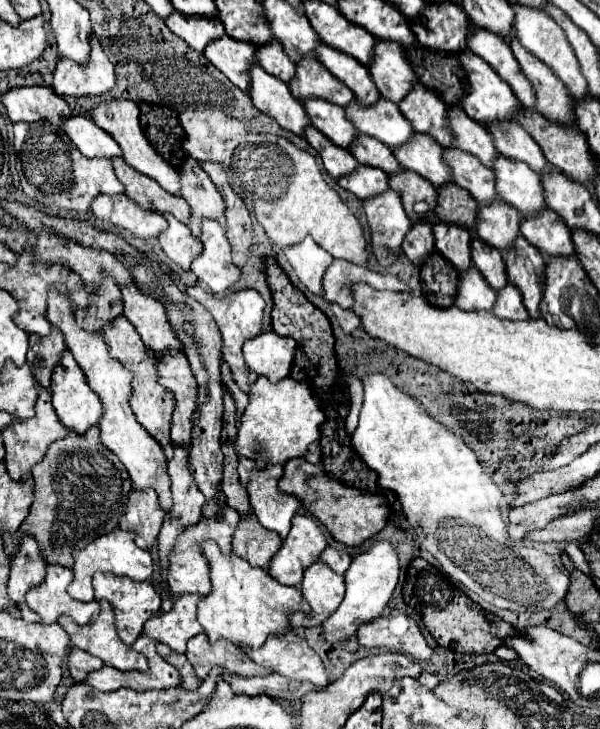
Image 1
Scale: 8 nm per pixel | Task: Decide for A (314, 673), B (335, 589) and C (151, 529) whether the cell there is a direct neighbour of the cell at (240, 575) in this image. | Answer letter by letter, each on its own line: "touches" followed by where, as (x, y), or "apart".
A: touches (266, 638)
B: touches (300, 611)
C: apart

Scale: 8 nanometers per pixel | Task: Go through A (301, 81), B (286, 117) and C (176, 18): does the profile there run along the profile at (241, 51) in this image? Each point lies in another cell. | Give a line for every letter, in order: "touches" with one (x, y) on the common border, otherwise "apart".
A: apart
B: touches (249, 76)
C: touches (212, 40)

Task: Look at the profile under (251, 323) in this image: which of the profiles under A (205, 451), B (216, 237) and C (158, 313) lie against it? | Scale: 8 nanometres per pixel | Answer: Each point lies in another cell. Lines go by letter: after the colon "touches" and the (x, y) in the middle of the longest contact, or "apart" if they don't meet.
A: touches (212, 319)
B: touches (214, 293)
C: apart

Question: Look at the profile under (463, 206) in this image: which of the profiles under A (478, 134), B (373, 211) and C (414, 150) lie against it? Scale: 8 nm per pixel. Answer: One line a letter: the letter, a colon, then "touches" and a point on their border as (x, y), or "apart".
A: apart
B: apart
C: touches (445, 183)

